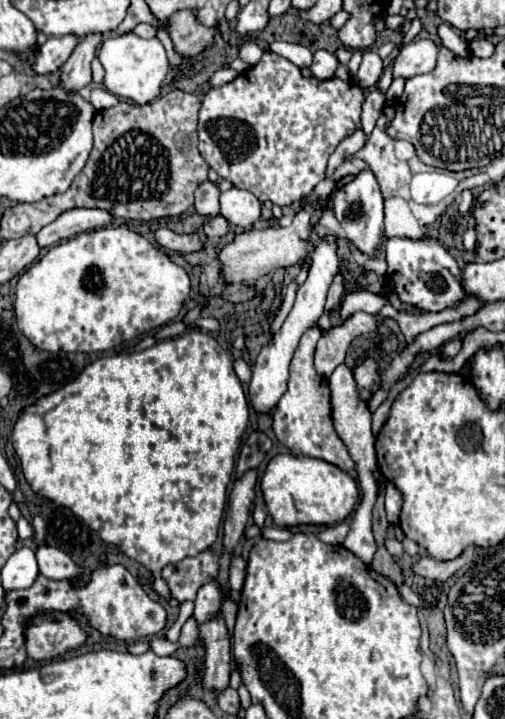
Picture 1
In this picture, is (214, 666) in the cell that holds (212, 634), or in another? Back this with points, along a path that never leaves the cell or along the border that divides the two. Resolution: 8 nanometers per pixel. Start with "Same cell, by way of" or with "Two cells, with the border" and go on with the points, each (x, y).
Same cell, by way of (213, 651)

